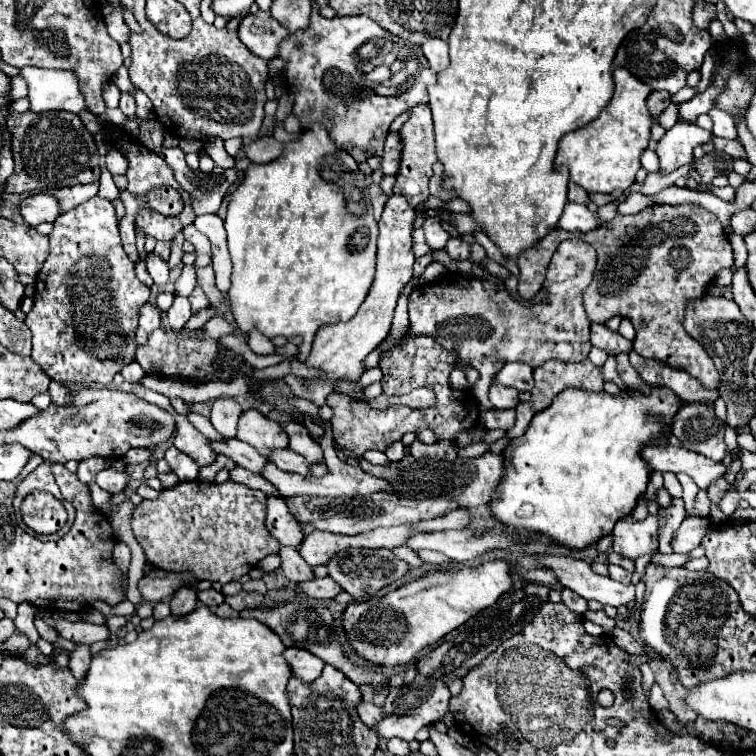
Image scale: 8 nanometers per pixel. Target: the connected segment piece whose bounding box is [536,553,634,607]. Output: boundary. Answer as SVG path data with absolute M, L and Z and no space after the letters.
M538 553L536 559L542 567L550 569L556 575L556 581L562 587L578 593L588 601L596 599L602 605L620 607L628 605L634 599L634 585L622 585L618 581L612 581L610 577L596 575L582 559L548 553Z

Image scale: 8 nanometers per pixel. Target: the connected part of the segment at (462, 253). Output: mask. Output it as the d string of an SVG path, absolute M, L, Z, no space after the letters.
M450 239L446 243L446 253L452 259L468 259L470 257L470 243L466 243L462 239Z

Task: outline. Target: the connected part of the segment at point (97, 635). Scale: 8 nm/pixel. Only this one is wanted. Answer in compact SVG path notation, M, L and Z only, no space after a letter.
M52 613L52 619L54 619L54 627L60 633L60 637L74 641L74 643L92 645L96 641L106 641L110 637L110 629L106 625L92 625L86 621L72 623L64 617L60 617L60 613Z

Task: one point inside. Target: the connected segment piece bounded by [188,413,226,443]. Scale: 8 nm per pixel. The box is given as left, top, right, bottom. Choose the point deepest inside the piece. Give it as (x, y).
(201, 423)

